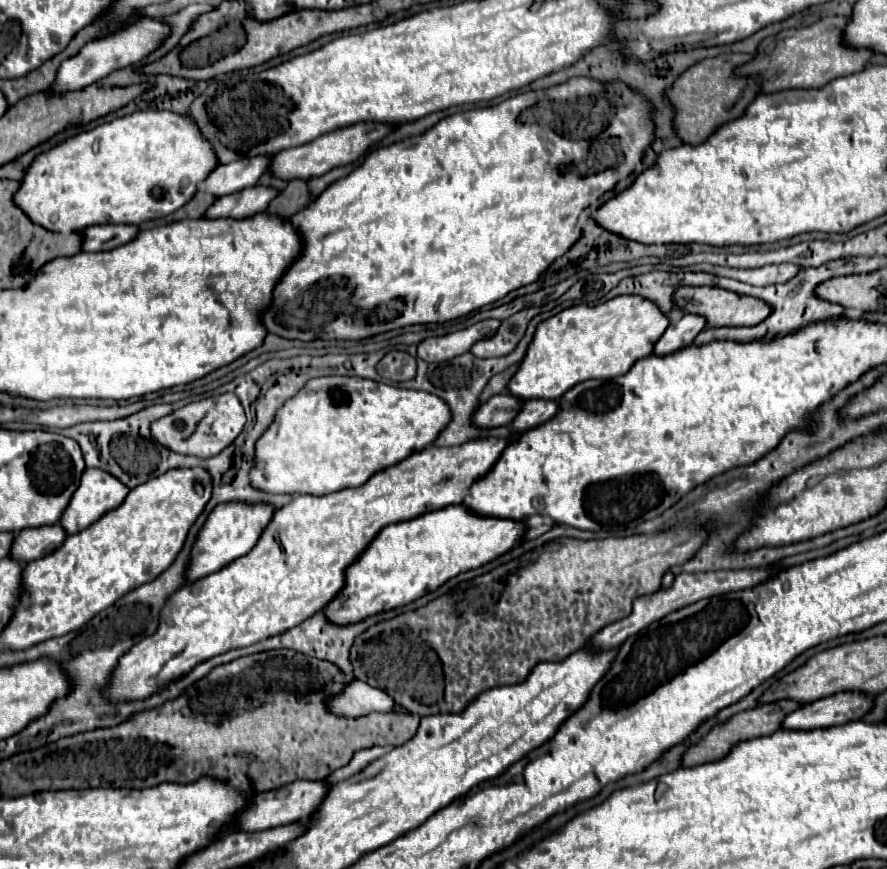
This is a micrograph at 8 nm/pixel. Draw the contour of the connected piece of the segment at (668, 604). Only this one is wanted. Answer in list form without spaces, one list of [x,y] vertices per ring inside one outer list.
[[[764,567],[760,569],[742,569],[742,571],[710,571],[710,573],[680,573],[676,575],[672,587],[664,587],[660,591],[656,591],[654,595],[646,595],[646,597],[638,597],[634,601],[634,609],[628,617],[612,623],[612,625],[606,625],[606,629],[602,629],[602,633],[596,633],[594,637],[590,637],[590,641],[586,643],[586,649],[592,649],[592,651],[608,651],[608,649],[618,649],[622,645],[622,641],[626,641],[626,637],[638,633],[640,629],[644,629],[646,625],[654,623],[654,621],[660,621],[662,617],[666,617],[668,613],[680,609],[680,607],[686,607],[686,605],[692,605],[696,603],[698,599],[706,599],[706,597],[712,597],[712,595],[722,595],[722,593],[730,593],[730,591],[738,591],[738,589],[748,589],[748,587],[754,587],[758,583],[762,583],[766,577],[774,575],[778,569],[772,569],[772,571],[766,571]]]

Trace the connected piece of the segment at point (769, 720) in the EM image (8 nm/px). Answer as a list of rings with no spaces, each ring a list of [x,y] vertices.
[[[780,699],[780,701],[772,701],[772,703],[764,703],[758,705],[754,709],[748,711],[740,711],[738,715],[734,715],[726,725],[716,725],[698,745],[690,747],[688,753],[684,755],[684,765],[686,767],[694,767],[694,765],[702,765],[702,763],[712,763],[712,761],[720,761],[724,759],[726,753],[730,753],[730,749],[734,745],[738,745],[740,741],[746,739],[754,739],[754,737],[764,737],[764,735],[772,735],[774,731],[782,729],[782,721],[786,715],[794,713],[796,709],[800,709],[802,703],[794,701],[794,699]]]

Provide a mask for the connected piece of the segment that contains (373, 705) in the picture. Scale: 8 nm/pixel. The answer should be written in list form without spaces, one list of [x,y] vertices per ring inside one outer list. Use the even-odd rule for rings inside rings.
[[[354,681],[346,693],[336,695],[336,701],[328,701],[332,713],[342,713],[342,715],[364,715],[370,711],[390,711],[394,709],[396,701],[392,697],[376,687],[370,687],[368,683]]]

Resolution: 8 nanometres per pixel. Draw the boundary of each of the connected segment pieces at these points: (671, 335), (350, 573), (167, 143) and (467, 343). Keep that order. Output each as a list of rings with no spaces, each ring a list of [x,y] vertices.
[[[684,315],[678,323],[670,325],[664,335],[658,339],[658,343],[654,345],[654,353],[656,355],[670,355],[682,349],[682,345],[690,345],[694,341],[694,337],[706,327],[704,317],[700,315]]]
[[[464,505],[446,507],[438,513],[426,513],[414,521],[402,521],[382,529],[378,537],[364,549],[362,557],[346,571],[346,585],[322,611],[334,625],[354,625],[366,617],[398,609],[414,603],[426,593],[436,591],[448,579],[482,567],[498,555],[512,549],[520,535],[522,525],[510,519],[474,517]]]
[[[136,111],[70,137],[38,155],[22,179],[14,201],[34,223],[60,233],[84,231],[90,225],[102,223],[140,225],[148,219],[166,217],[188,203],[216,167],[218,159],[214,157],[214,149],[206,145],[206,137],[202,137],[202,131],[190,115],[172,111]]]
[[[484,319],[480,323],[474,323],[466,329],[442,335],[442,337],[428,337],[418,345],[418,357],[428,363],[444,363],[452,357],[458,357],[466,353],[476,341],[492,337],[496,329],[500,327],[498,319]]]

